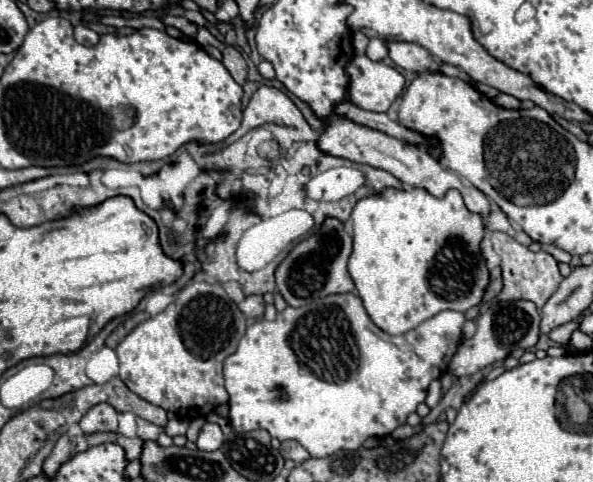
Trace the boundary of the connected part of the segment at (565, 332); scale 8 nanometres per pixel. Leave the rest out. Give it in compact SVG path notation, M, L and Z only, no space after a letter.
M569 322L569 324L563 324L563 326L555 328L555 330L551 330L551 332L549 332L549 338L551 338L553 342L561 344L561 346L567 346L569 340L571 340L573 330L575 330L575 326L573 326L573 322Z

